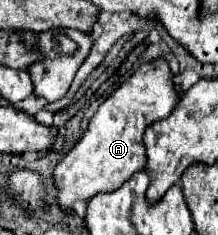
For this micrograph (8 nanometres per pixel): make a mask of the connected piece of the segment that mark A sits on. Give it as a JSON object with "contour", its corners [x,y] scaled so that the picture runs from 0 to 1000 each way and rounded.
{"contour":[[[716,251],[651,277],[569,362],[550,362],[440,472],[404,557],[349,626],[248,711],[239,753],[266,804],[257,864],[284,898],[339,906],[339,864],[404,864],[450,821],[550,804],[578,762],[670,711],[670,626],[651,600],[661,549],[734,506],[761,506],[807,455],[826,404],[798,387],[798,311],[761,251]]]}

